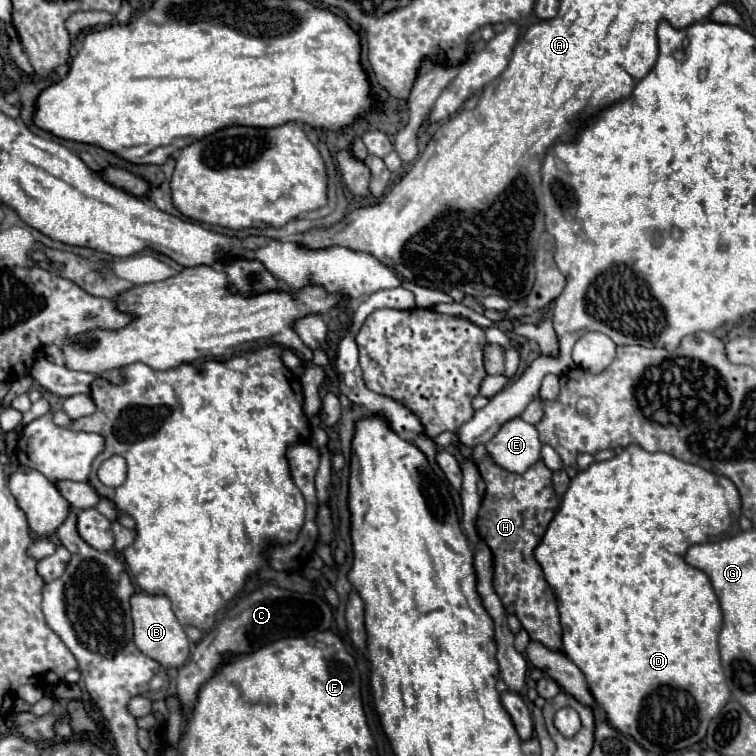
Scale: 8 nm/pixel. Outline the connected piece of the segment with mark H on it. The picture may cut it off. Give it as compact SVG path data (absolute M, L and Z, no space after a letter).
M476 446L472 458L486 482L486 496L478 512L478 534L494 554L494 588L504 602L504 608L518 616L530 638L556 650L562 634L558 604L540 564L534 558L534 548L540 544L560 504L552 490L552 472L542 464L542 460L524 474L506 472L486 456L484 446Z

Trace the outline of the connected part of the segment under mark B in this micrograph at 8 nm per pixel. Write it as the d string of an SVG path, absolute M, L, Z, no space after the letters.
M134 592L130 598L132 608L132 622L134 622L134 642L136 646L158 664L166 668L182 666L190 654L188 638L184 634L182 624L176 620L170 600L164 594L148 594L148 592Z

